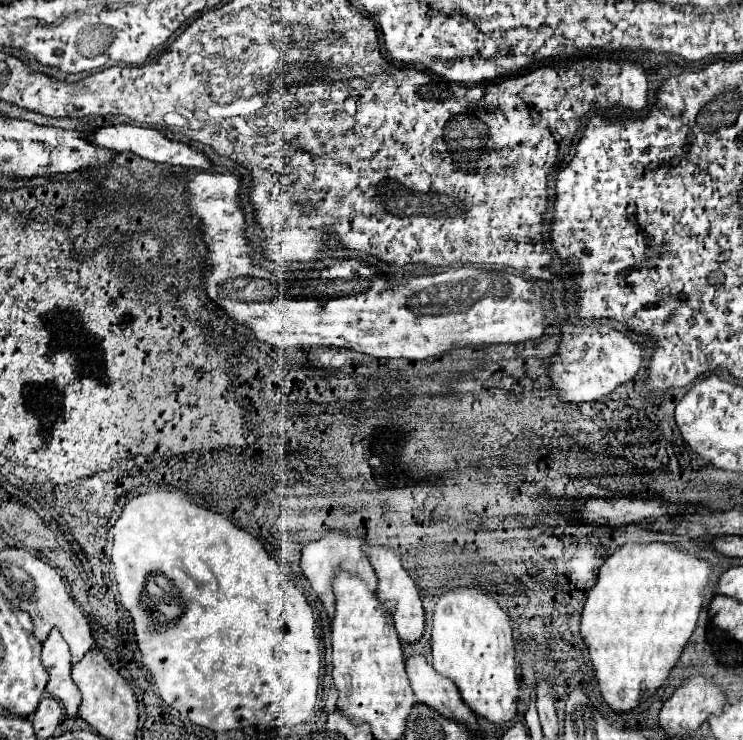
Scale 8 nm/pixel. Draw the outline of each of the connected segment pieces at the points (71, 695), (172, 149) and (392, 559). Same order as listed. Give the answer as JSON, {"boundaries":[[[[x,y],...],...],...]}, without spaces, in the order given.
{"boundaries":[[[[52,629],[42,649],[42,663],[48,669],[48,685],[46,689],[52,697],[60,699],[66,707],[66,715],[76,717],[80,705],[80,691],[70,677],[70,647],[60,635],[58,629]]],[[[112,123],[112,125],[96,127],[94,131],[88,131],[86,139],[88,139],[90,143],[94,143],[96,147],[106,147],[106,149],[112,149],[112,151],[116,151],[116,153],[132,151],[132,153],[136,153],[136,155],[140,155],[140,157],[144,157],[144,159],[154,161],[154,163],[196,167],[196,169],[204,169],[204,171],[214,169],[214,163],[208,159],[208,155],[206,155],[204,151],[192,149],[190,145],[180,143],[180,141],[172,141],[172,139],[168,139],[162,131],[152,129],[152,127],[140,127],[140,125],[128,125],[128,123]]],[[[374,545],[374,547],[366,547],[366,551],[368,551],[368,559],[376,571],[376,577],[378,577],[378,597],[384,599],[384,603],[392,611],[394,625],[396,625],[400,639],[414,643],[416,639],[422,637],[422,631],[424,631],[424,609],[422,609],[422,601],[420,601],[414,579],[402,567],[400,555],[396,551],[392,551],[390,547]]]]}

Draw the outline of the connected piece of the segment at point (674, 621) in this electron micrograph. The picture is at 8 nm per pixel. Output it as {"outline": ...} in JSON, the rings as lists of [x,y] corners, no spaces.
{"outline":[[[632,539],[612,553],[600,567],[598,581],[590,589],[582,609],[580,633],[590,651],[596,669],[596,679],[604,701],[616,711],[630,711],[638,705],[642,695],[652,695],[676,665],[684,645],[688,643],[704,601],[704,589],[714,575],[714,563],[682,551],[676,543],[646,543]]]}

